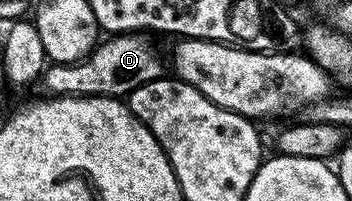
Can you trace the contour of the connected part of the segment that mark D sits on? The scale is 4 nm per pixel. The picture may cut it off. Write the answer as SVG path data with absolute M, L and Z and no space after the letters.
M121 32L106 37L107 41L99 42L90 55L74 64L56 64L44 67L41 73L41 84L48 88L51 96L113 96L125 98L137 86L145 86L145 82L153 82L164 75L163 68L155 64L155 48L151 45L152 37L142 32Z

